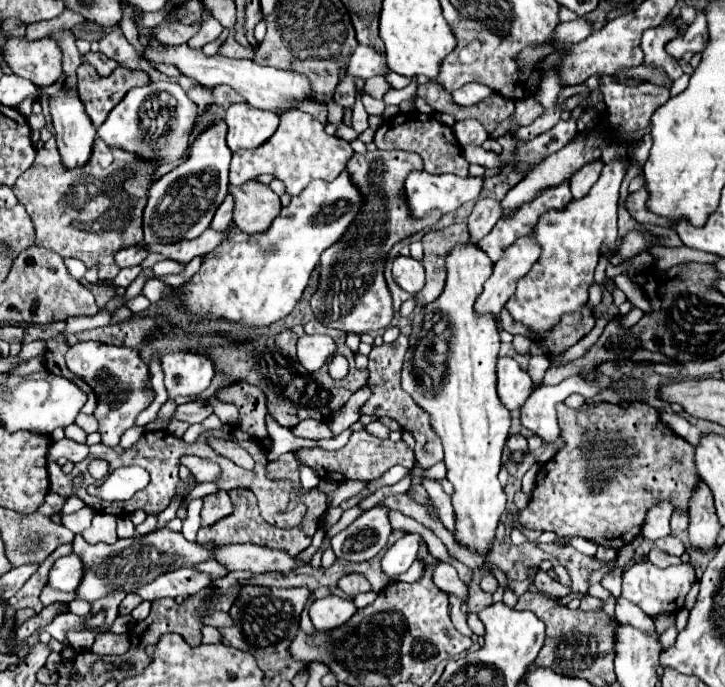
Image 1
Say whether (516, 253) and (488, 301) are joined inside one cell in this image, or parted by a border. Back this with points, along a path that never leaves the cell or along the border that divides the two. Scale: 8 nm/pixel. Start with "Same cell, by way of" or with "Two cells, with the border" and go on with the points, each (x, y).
Same cell, by way of (494, 297)

